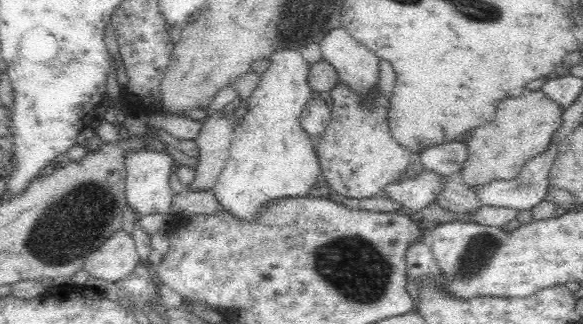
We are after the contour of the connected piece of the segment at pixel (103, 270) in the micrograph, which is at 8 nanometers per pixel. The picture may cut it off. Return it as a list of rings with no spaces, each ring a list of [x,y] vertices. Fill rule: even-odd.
[[[121,229],[113,232],[98,250],[89,254],[84,269],[95,278],[115,282],[128,277],[139,262],[132,235]]]

